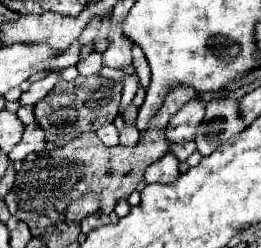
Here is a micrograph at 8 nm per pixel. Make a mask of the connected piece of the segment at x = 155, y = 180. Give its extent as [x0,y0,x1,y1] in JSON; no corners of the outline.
[145,152,179,184]

